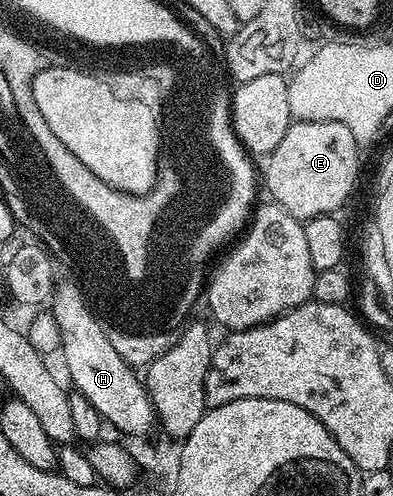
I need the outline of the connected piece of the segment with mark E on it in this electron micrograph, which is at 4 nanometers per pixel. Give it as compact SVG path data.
M294 121L289 124L287 133L279 145L264 160L265 175L263 171L263 187L269 190L268 198L278 203L291 217L300 219L314 219L320 215L332 215L340 212L340 207L353 195L357 187L357 174L361 171L361 159L357 156L359 144L339 121Z

